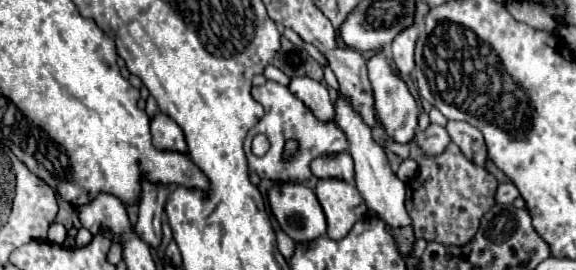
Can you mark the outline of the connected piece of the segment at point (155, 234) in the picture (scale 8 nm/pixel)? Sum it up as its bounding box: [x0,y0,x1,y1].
[133,182,169,248]

